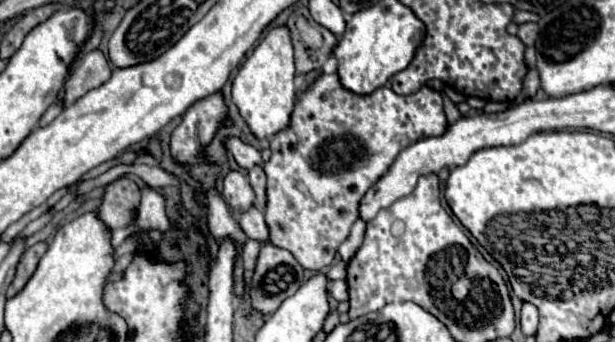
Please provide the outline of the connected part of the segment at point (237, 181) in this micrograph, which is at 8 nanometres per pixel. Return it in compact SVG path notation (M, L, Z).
M229 172L223 180L223 198L227 200L227 204L231 206L233 214L241 214L241 212L247 212L253 202L255 202L255 196L253 196L253 188L247 184L245 176L239 174L239 172Z

